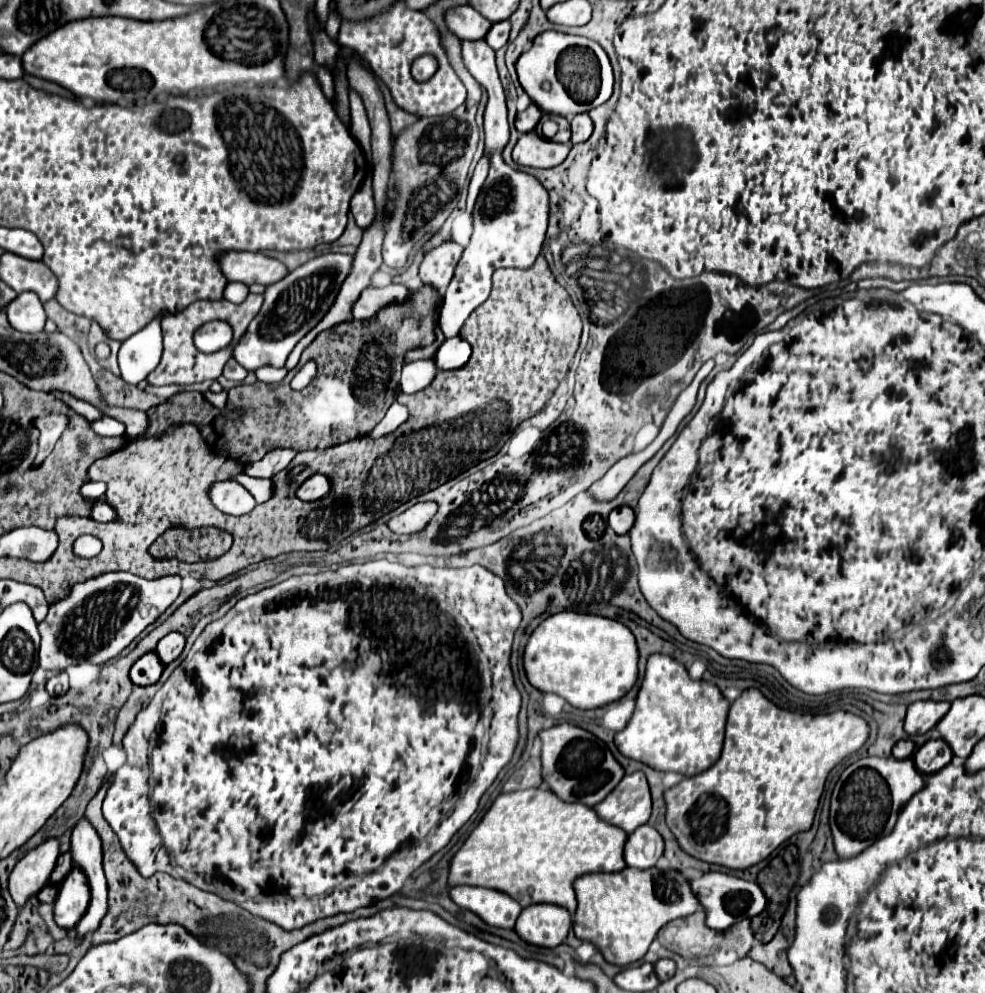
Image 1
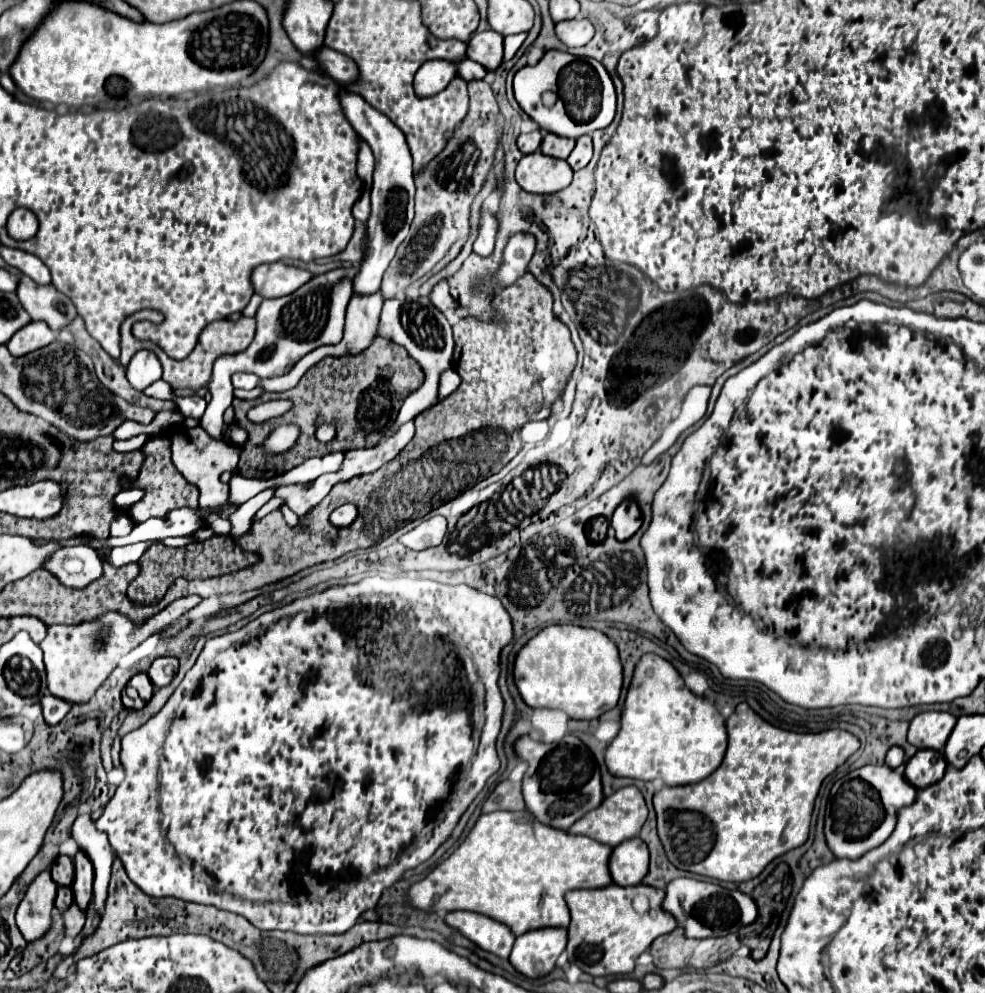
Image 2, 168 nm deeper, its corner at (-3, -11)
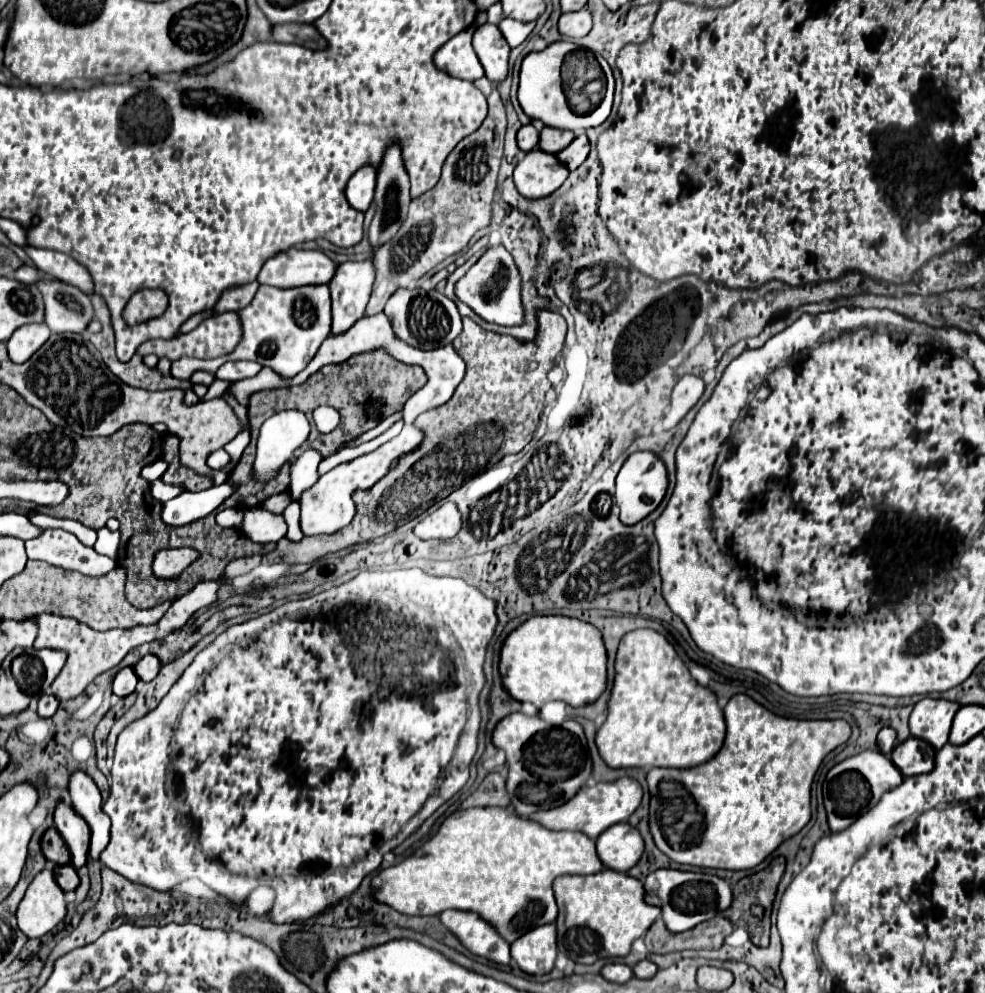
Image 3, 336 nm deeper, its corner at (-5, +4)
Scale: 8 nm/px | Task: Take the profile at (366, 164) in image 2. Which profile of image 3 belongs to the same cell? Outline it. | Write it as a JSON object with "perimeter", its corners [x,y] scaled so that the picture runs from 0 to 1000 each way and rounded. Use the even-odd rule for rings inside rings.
{"perimeter":[[[369,168],[364,174],[360,174],[350,190],[350,198],[354,206],[366,215],[371,215],[379,202],[381,194],[381,170],[379,168]]]}

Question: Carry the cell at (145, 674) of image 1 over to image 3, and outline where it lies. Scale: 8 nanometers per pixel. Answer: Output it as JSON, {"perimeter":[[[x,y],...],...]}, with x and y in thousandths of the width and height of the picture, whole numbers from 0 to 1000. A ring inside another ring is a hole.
{"perimeter":[[[133,672],[123,674],[123,676],[117,680],[115,688],[113,688],[115,700],[119,700],[119,702],[129,702],[131,698],[135,698],[135,696],[137,696],[139,686],[141,686],[141,684],[139,684],[139,680],[135,678],[135,674],[133,674]]]}

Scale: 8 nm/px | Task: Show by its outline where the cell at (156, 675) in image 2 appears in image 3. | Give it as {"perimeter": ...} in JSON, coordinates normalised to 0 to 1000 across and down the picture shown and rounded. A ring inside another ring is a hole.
{"perimeter":[[[147,660],[141,668],[135,670],[135,674],[137,674],[137,680],[149,688],[149,686],[157,684],[161,678],[161,664],[157,660]]]}

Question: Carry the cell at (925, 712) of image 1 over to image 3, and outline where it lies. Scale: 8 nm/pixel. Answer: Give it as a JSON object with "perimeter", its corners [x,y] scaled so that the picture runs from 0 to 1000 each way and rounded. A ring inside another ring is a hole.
{"perimeter":[[[935,704],[929,708],[923,722],[923,736],[927,742],[941,746],[955,754],[963,744],[963,734],[974,710],[959,704]]]}

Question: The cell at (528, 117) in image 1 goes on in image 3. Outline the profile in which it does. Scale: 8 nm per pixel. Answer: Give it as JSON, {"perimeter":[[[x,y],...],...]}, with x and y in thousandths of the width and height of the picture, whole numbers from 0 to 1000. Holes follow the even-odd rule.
{"perimeter":[[[533,126],[533,128],[527,130],[525,146],[527,146],[529,152],[537,154],[537,152],[541,152],[545,148],[545,144],[547,144],[547,134],[545,134],[545,130],[541,126]]]}

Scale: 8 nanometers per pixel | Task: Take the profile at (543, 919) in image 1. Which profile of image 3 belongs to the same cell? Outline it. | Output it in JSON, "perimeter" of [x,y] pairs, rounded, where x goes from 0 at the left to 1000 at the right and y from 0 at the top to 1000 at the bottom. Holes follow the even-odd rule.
{"perimeter":[[[549,932],[519,952],[519,964],[525,974],[535,982],[555,982],[565,964],[565,938],[563,932]]]}

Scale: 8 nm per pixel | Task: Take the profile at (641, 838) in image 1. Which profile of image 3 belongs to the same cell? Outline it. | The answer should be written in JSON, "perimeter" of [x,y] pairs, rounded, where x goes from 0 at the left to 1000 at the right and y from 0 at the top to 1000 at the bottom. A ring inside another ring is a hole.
{"perimeter":[[[639,829],[622,831],[606,845],[606,861],[622,877],[639,877],[653,859],[653,845]]]}

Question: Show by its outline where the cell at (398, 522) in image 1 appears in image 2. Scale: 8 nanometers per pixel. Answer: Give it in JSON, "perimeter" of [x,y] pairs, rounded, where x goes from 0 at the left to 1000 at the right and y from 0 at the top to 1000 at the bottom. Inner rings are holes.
{"perimeter":[[[438,520],[438,522],[431,522],[419,534],[415,534],[413,538],[409,538],[405,546],[417,554],[431,554],[436,550],[448,548],[452,536],[454,536],[454,524],[450,520]]]}

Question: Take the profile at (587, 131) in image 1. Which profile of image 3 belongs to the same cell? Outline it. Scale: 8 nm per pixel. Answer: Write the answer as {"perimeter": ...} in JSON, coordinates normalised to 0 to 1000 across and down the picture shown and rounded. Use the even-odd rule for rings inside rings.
{"perimeter":[[[588,136],[588,138],[582,140],[582,144],[580,144],[576,150],[572,150],[572,152],[565,156],[565,160],[568,160],[578,172],[584,172],[584,170],[596,160],[596,156],[598,156],[598,140],[596,140],[596,136]]]}

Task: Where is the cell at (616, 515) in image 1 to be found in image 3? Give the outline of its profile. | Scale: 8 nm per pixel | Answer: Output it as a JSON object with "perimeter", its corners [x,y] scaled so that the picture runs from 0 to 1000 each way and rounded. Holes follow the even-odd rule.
{"perimeter":[[[647,454],[637,460],[632,466],[628,478],[626,478],[626,494],[624,494],[624,507],[630,513],[630,527],[635,529],[645,529],[651,523],[655,523],[661,515],[667,513],[671,503],[675,501],[677,494],[677,472],[669,460],[661,454]]]}

